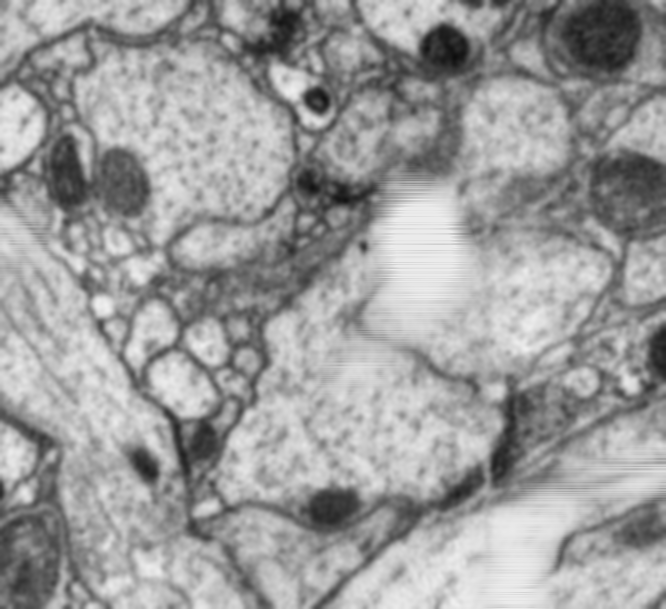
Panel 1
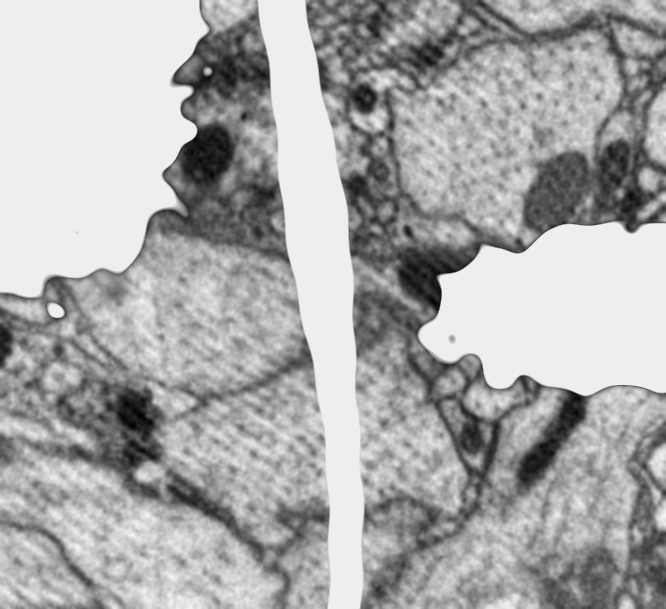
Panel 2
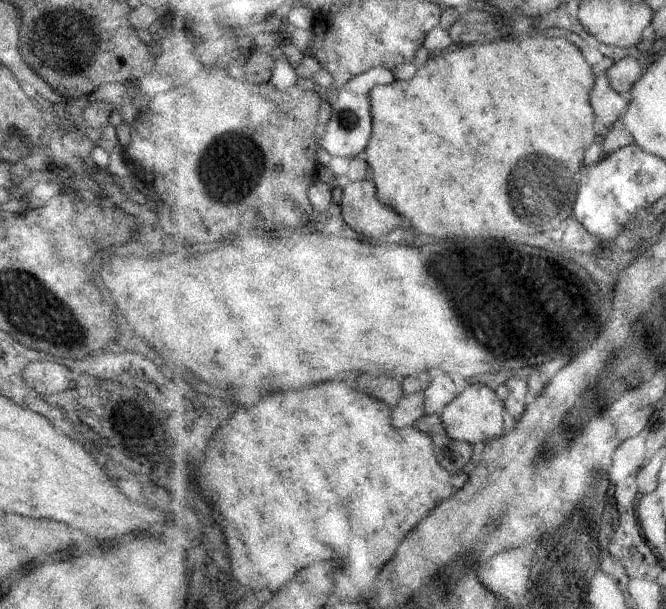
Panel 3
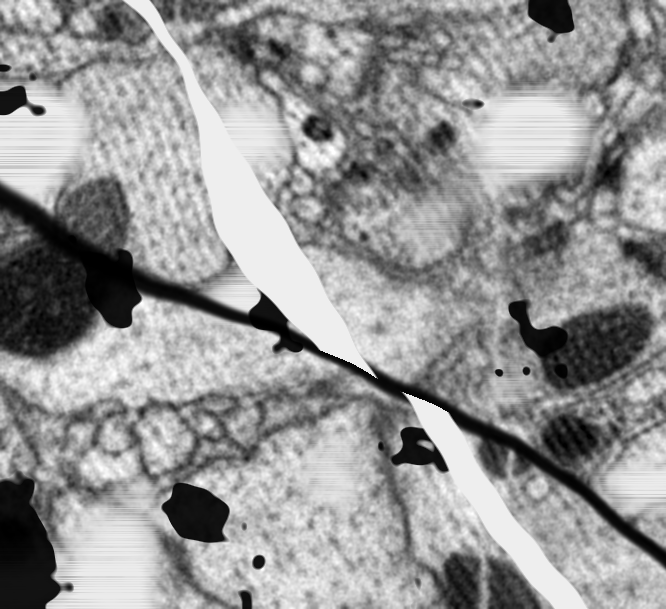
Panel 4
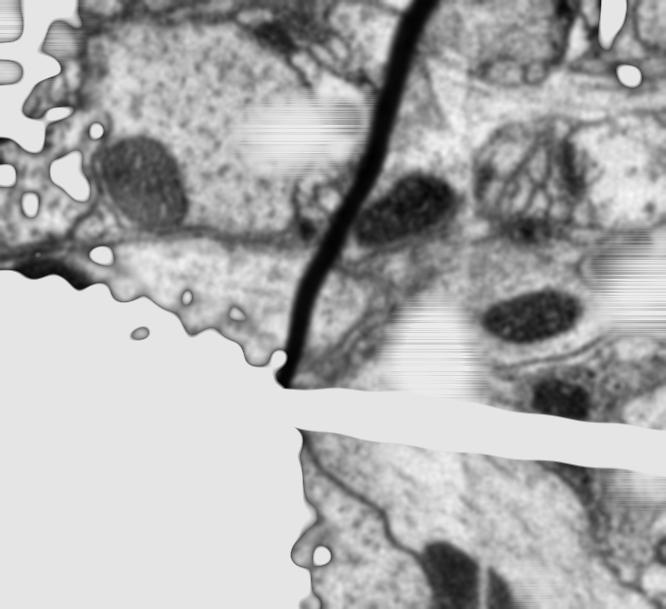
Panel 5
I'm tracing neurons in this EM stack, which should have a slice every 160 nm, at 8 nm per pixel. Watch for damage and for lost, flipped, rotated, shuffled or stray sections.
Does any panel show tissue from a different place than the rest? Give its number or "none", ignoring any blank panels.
none

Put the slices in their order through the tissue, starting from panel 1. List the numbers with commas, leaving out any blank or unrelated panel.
1, 2, 3, 4, 5

